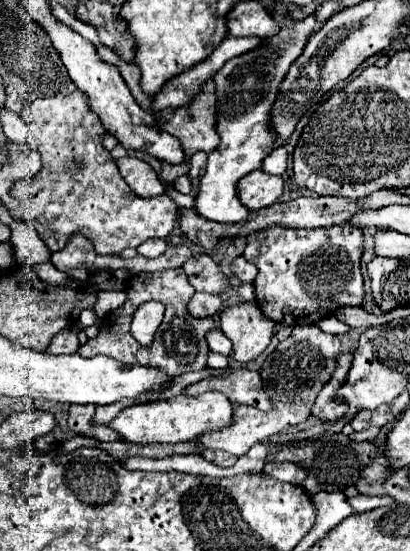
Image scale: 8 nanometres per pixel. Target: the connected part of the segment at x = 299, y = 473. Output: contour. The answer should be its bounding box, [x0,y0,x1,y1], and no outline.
[262,461,306,483]

